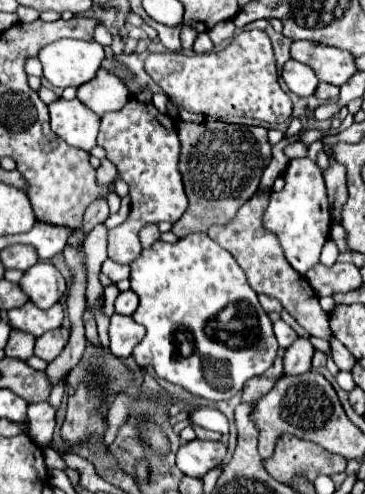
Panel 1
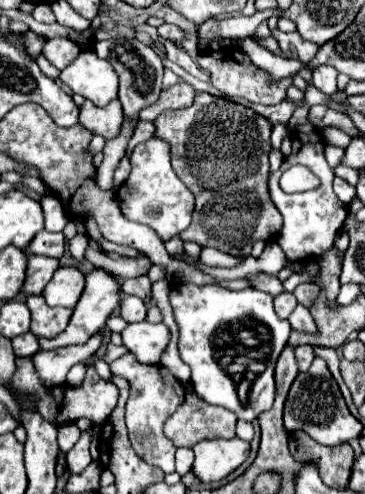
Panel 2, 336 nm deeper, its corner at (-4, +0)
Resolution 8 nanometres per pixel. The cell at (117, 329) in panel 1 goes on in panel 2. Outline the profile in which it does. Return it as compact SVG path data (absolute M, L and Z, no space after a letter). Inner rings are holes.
M132 323L122 331L122 341L128 351L136 355L136 359L144 365L160 363L162 353L170 343L170 331L164 323Z

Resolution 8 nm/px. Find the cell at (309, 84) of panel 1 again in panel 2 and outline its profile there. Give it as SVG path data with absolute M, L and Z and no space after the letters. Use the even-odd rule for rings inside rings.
M316 67L314 73L312 73L312 81L314 81L314 87L326 95L334 95L338 91L338 85L336 85L336 77L338 77L338 71L334 67Z

